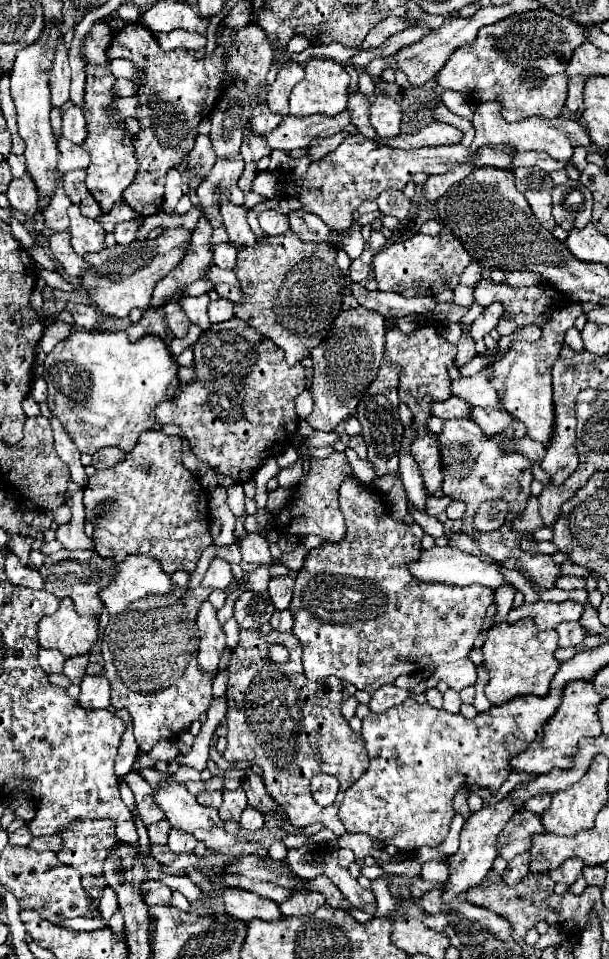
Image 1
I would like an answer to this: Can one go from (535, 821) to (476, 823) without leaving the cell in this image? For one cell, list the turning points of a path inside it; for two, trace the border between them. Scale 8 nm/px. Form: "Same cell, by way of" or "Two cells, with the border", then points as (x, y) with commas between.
Two cells, with the border (498, 856), (495, 846), (496, 841), (506, 823), (515, 815), (518, 809)

